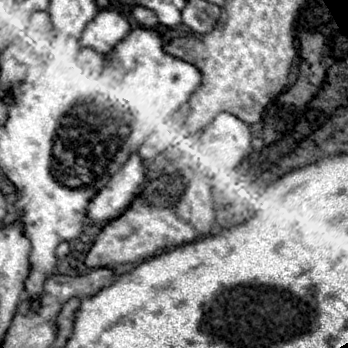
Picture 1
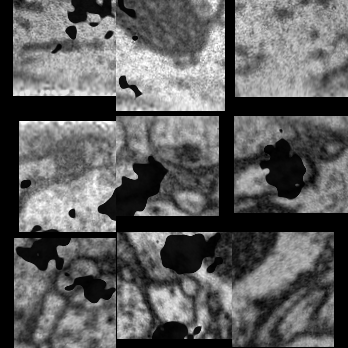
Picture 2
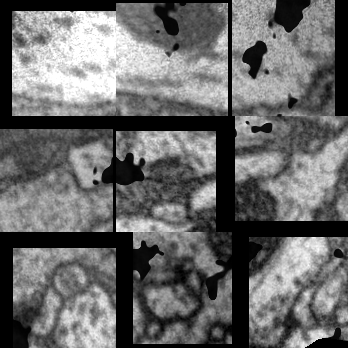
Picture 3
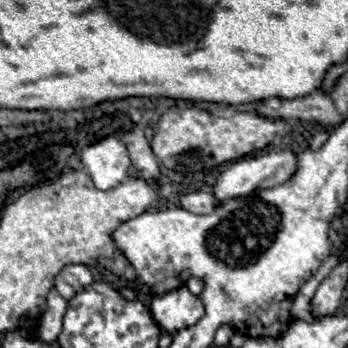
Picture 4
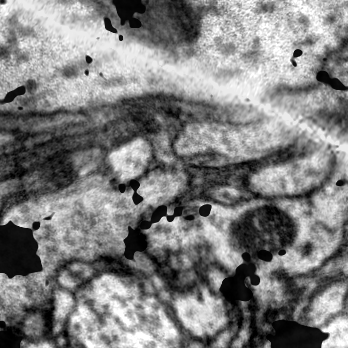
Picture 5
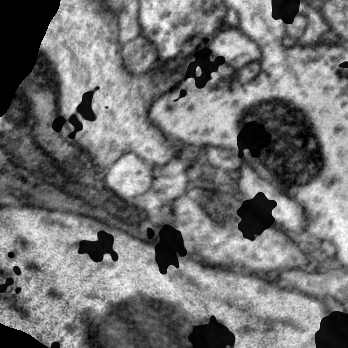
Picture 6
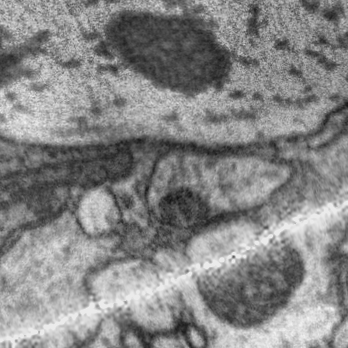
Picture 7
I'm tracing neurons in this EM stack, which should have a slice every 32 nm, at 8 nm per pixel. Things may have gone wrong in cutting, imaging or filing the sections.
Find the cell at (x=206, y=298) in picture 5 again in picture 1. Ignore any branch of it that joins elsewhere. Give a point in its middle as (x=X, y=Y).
(x=105, y=30)

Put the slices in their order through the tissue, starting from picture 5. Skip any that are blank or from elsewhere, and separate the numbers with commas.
5, 2, 4, 3, 6, 1, 7

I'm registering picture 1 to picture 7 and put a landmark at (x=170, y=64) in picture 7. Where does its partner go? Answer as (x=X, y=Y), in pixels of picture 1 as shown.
(x=248, y=306)

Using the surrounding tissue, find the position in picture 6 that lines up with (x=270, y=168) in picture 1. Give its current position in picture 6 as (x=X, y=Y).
(x=91, y=206)

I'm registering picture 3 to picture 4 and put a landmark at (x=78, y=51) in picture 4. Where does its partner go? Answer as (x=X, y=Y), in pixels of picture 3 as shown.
(x=87, y=49)

